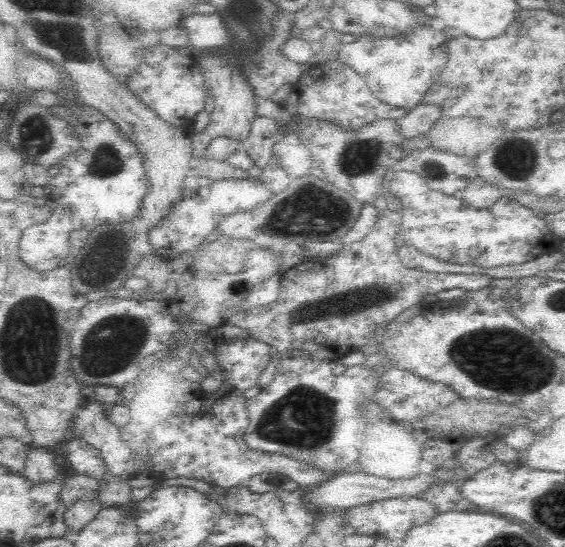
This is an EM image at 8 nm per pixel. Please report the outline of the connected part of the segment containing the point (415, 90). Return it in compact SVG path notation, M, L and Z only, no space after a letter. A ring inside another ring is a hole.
M425 24L423 28L411 29L405 36L395 38L359 35L350 43L340 44L337 62L363 76L377 100L411 112L421 104L423 96L435 84L435 80L439 80L439 74L447 64L447 40L441 30L438 25ZM429 26L437 28L439 32Z

